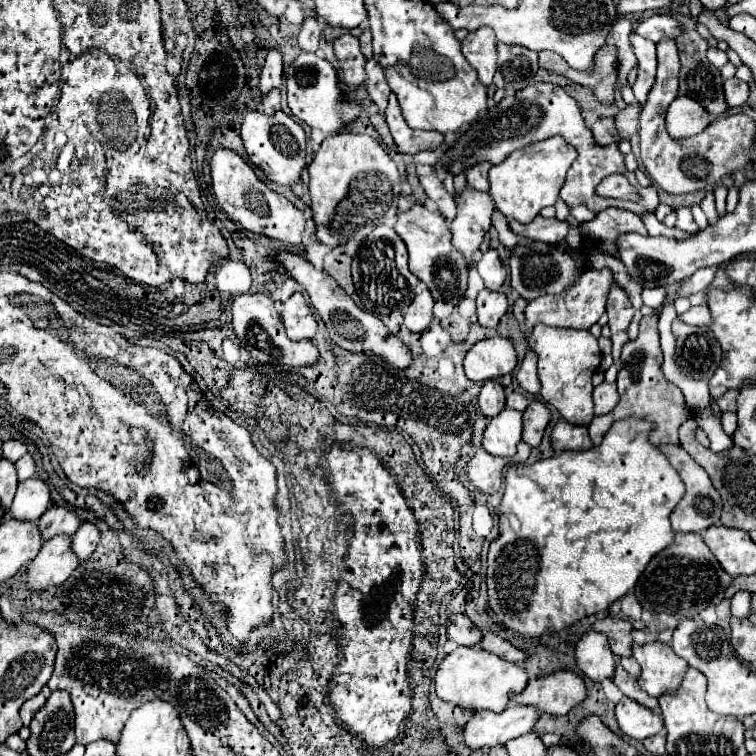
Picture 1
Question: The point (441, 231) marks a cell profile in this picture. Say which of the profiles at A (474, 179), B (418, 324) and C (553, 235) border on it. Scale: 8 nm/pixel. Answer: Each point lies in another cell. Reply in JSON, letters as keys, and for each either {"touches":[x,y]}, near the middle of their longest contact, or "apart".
{"A":"apart","B":{"touches":[431,293]},"C":"apart"}

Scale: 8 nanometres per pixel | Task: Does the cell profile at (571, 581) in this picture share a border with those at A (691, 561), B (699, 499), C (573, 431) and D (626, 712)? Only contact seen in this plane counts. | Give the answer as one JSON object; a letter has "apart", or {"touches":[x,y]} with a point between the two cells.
{"A":{"touches":[651,558]},"B":{"touches":[682,482]},"C":{"touches":[574,450]},"D":"apart"}

